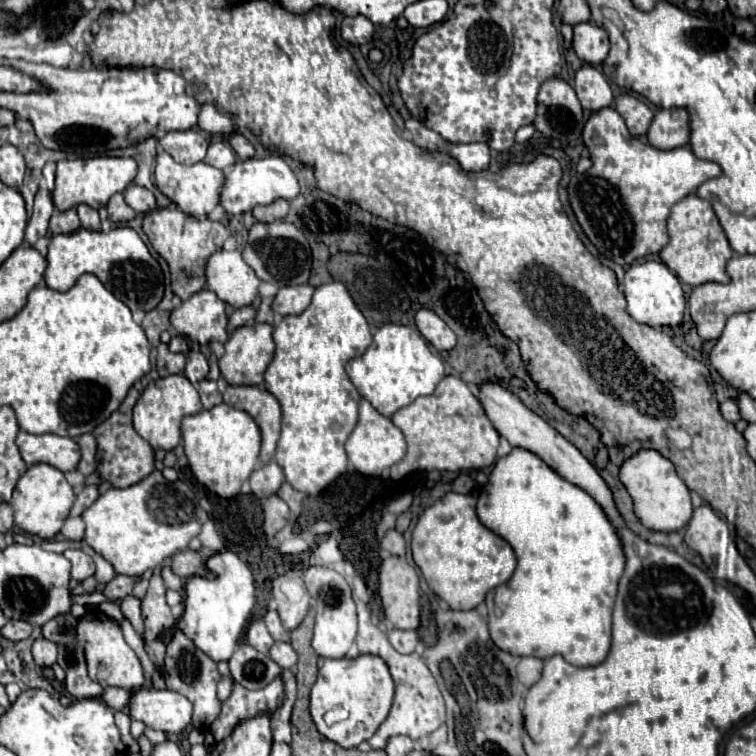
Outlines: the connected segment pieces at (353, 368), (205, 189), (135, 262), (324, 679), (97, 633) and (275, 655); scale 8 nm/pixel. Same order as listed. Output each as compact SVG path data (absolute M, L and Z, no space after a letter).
M384 324L376 332L370 348L346 364L346 374L356 386L358 394L372 402L372 406L376 406L376 410L380 410L380 414L386 418L412 404L418 396L432 394L436 384L446 376L442 360L432 354L422 334L400 324Z
M158 152L156 156L156 170L154 170L156 188L190 216L206 216L212 208L218 206L222 182L224 182L224 174L204 162L186 166L186 164L178 164L168 152Z
M114 228L110 232L92 232L92 230L76 230L72 234L52 236L48 254L48 268L44 272L44 282L48 288L56 292L66 292L74 286L74 282L84 274L94 274L98 280L132 312L134 310L152 310L164 296L164 276L160 264L154 260L152 274L152 256L142 242L142 238L132 228Z
M364 654L352 660L324 660L324 666L318 670L318 678L312 686L310 712L318 732L324 738L342 748L356 748L360 742L370 740L384 722L392 706L392 696L394 682L382 658Z
M88 610L78 620L76 634L78 634L80 646L84 646L88 674L94 682L98 682L100 686L120 686L126 690L138 690L144 684L144 672L138 656L126 644L120 626L114 620L110 620L106 614L102 614L100 610Z
M274 642L270 648L270 658L280 666L280 668L290 668L296 664L296 652L288 642Z

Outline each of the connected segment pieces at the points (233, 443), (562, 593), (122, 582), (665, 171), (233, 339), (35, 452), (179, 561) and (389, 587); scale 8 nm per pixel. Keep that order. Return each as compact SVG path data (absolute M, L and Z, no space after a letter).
M218 404L210 410L186 416L182 420L182 440L188 466L198 484L222 498L234 498L240 494L242 482L248 480L258 466L260 430L250 414L228 404Z
M514 448L496 462L488 484L480 492L476 512L480 522L502 536L518 558L514 576L504 588L494 590L494 616L488 620L492 642L516 656L550 658L560 654L574 666L600 664L610 650L612 608L618 580L624 572L622 544L604 510L590 494L560 478L536 454Z
M116 576L114 580L110 580L104 588L104 596L108 600L118 600L118 598L124 598L126 594L130 594L134 588L134 580L130 576Z
M614 108L592 114L582 138L592 166L570 180L568 202L588 240L602 256L620 266L630 266L638 258L658 254L668 244L666 218L670 208L692 194L702 182L722 174L718 164L696 158L688 146L658 150L644 138L632 136Z
M254 324L254 326L242 326L236 328L234 334L224 344L226 352L218 360L220 372L224 380L232 386L258 386L264 382L264 372L272 360L274 354L274 340L272 340L272 326L270 324Z
M18 432L16 446L22 454L22 460L32 464L50 464L60 472L70 472L80 460L80 448L72 438L62 438L56 434L28 434Z
M184 550L184 552L174 554L170 566L172 566L174 574L178 574L180 578L190 578L190 576L212 578L212 572L206 568L206 562L194 550Z
M388 556L380 566L378 592L384 614L394 628L416 630L420 624L420 594L416 570L398 556Z

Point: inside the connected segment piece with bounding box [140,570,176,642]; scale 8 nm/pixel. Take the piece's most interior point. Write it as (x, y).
(157, 615)

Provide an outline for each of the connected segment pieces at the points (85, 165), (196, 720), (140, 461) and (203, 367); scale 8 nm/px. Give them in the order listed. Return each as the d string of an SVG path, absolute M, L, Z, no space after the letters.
M90 158L90 160L62 160L56 166L56 188L52 192L54 208L58 212L72 210L80 204L86 204L94 210L106 206L108 200L116 192L124 192L124 188L136 176L134 158Z
M176 630L176 634L166 650L166 664L164 664L162 676L164 676L168 690L174 690L174 692L186 696L194 704L192 726L198 730L208 730L220 712L220 702L216 698L216 684L220 682L220 674L216 670L216 662L212 658L208 658L202 650L198 650L194 646L194 642L190 638L186 638L180 630Z
M130 388L128 396L120 404L120 408L106 422L96 426L92 432L92 436L98 442L96 472L100 474L102 480L110 482L114 488L128 488L132 484L138 484L154 470L154 450L152 450L152 446L148 446L148 442L144 442L144 438L140 438L140 434L132 426L132 406L136 404L138 396L140 396L140 392L136 388Z
M200 350L188 352L188 356L186 356L186 372L184 374L192 384L198 384L208 376L208 360Z

